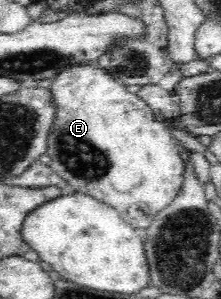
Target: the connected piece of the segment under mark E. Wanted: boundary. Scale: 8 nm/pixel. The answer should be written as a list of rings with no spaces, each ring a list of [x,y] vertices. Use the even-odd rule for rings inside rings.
[[[92,64],[83,67],[74,67],[65,70],[53,82],[53,94],[58,102],[59,118],[55,121],[54,130],[48,139],[48,156],[52,158],[49,166],[60,176],[64,178],[68,191],[84,194],[85,196],[94,198],[104,205],[116,210],[124,219],[124,221],[134,229],[142,232],[151,226],[155,216],[165,210],[181,194],[183,184],[185,184],[187,162],[185,153],[173,141],[171,135],[167,133],[162,118],[159,118],[150,106],[143,102],[135,93],[130,93],[120,81],[107,75],[105,71],[92,66]]]

